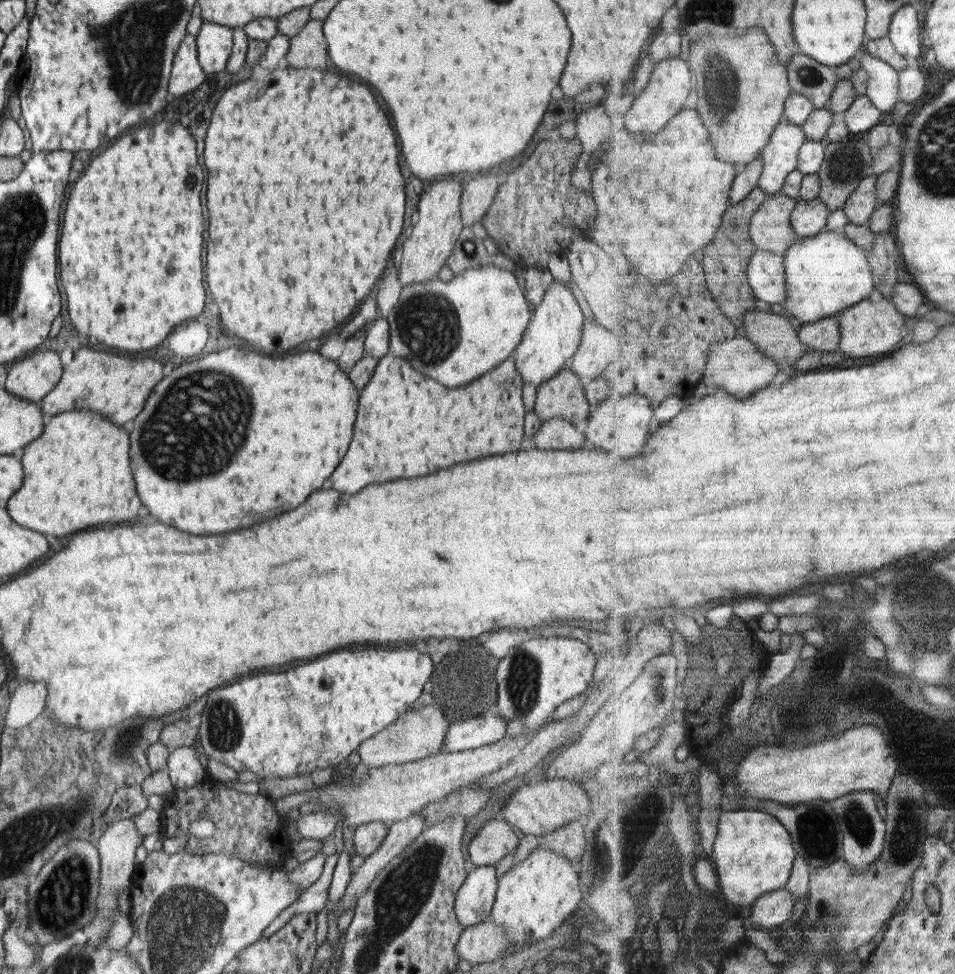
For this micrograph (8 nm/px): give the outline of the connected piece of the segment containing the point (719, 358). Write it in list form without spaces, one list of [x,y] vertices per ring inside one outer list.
[[[746,336],[718,341],[712,345],[704,383],[715,388],[724,387],[738,398],[750,398],[762,389],[767,389],[780,372],[780,361],[768,356]]]

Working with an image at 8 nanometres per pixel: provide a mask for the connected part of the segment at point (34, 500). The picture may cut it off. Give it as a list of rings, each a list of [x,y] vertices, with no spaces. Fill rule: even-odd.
[[[78,410],[78,412],[61,412],[56,414],[45,423],[42,434],[36,440],[33,440],[30,444],[27,444],[24,448],[24,455],[22,456],[22,466],[24,469],[23,485],[4,503],[8,514],[12,517],[14,522],[24,526],[24,528],[30,528],[30,530],[36,530],[36,532],[42,532],[42,534],[50,534],[50,536],[66,536],[66,534],[72,534],[72,532],[78,532],[78,530],[84,530],[84,528],[90,528],[90,526],[98,526],[98,524],[114,524],[114,522],[126,522],[132,519],[139,519],[138,510],[142,508],[141,500],[138,493],[134,490],[134,480],[132,480],[132,470],[130,470],[130,444],[128,444],[128,432],[120,426],[114,426],[112,422],[100,418],[102,414],[92,412],[91,410]]]

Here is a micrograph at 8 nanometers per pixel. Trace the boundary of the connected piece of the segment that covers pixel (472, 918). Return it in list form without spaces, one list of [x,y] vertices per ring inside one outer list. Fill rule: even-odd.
[[[495,865],[476,867],[467,874],[455,900],[459,923],[467,927],[490,920],[497,882]]]

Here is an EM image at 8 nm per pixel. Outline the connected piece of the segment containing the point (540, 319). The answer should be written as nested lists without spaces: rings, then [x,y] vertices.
[[[554,279],[546,289],[541,303],[535,306],[521,344],[512,355],[524,382],[542,384],[545,380],[556,376],[562,368],[567,367],[581,343],[586,317],[587,312],[581,304],[581,299],[564,283]]]

